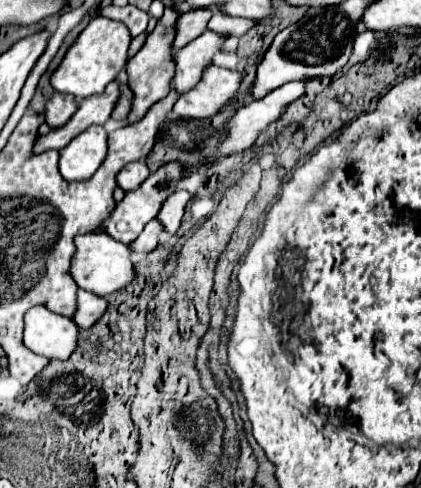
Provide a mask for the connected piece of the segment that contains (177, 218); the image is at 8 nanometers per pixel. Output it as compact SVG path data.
M177 190L171 198L167 198L167 202L163 204L161 212L159 212L159 220L163 222L165 230L169 234L175 234L181 226L181 220L183 220L183 214L185 214L185 208L189 204L189 200L193 200L193 194L187 192L187 190Z

